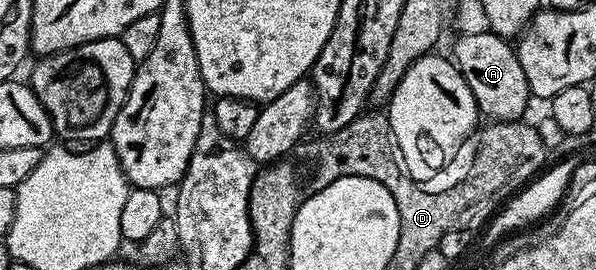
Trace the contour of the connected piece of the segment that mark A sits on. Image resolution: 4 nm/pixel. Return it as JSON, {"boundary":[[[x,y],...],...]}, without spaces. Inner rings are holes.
{"boundary":[[[488,29],[461,35],[453,47],[451,58],[467,81],[482,116],[490,115],[493,121],[517,121],[522,118],[520,115],[531,103],[531,96],[523,65],[519,65],[514,44],[508,38],[494,35]]]}

